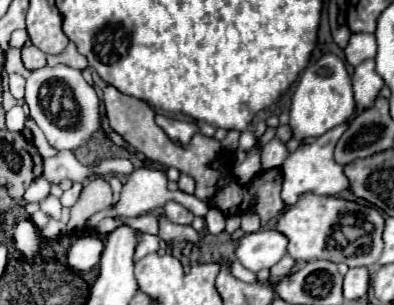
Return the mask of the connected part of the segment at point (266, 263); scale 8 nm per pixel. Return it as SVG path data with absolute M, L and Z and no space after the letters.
M263 228L259 232L245 234L237 242L235 254L245 268L259 272L261 268L271 268L273 264L277 264L287 254L287 244L289 238L285 238L285 234L275 228Z

